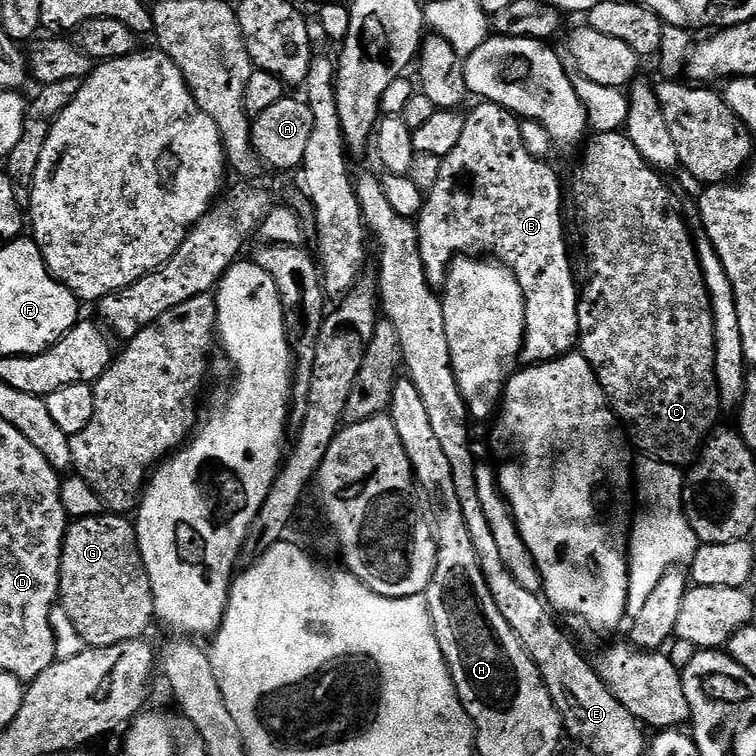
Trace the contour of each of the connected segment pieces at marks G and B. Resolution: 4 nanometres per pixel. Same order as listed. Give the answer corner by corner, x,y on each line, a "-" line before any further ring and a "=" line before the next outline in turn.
101,514
82,518
81,520
72,520
68,525
68,532
64,536
64,553
62,554
62,566
60,567
60,598
58,604
65,608
74,628
84,637
88,646
93,648
109,648
118,642
127,640
138,640
147,637
149,634
148,627
151,626
152,620
157,619
156,607
154,606
154,594
150,586
150,578
146,574
146,566
142,562
142,554
138,546
136,537
136,525
127,515
124,514
=
487,102
477,105
472,113
467,113
458,146
443,157
438,182
434,182
427,192
424,208
415,221
426,278
432,288
443,289
448,267
461,256
483,254
505,264
516,275
524,295
523,363
542,364
546,360
557,360
577,347
581,298
578,284
576,288
576,276
572,273
572,260
568,257
568,240
564,237
564,208
560,203
566,200
566,196
560,193
560,176
548,162
526,150
521,121
513,112

